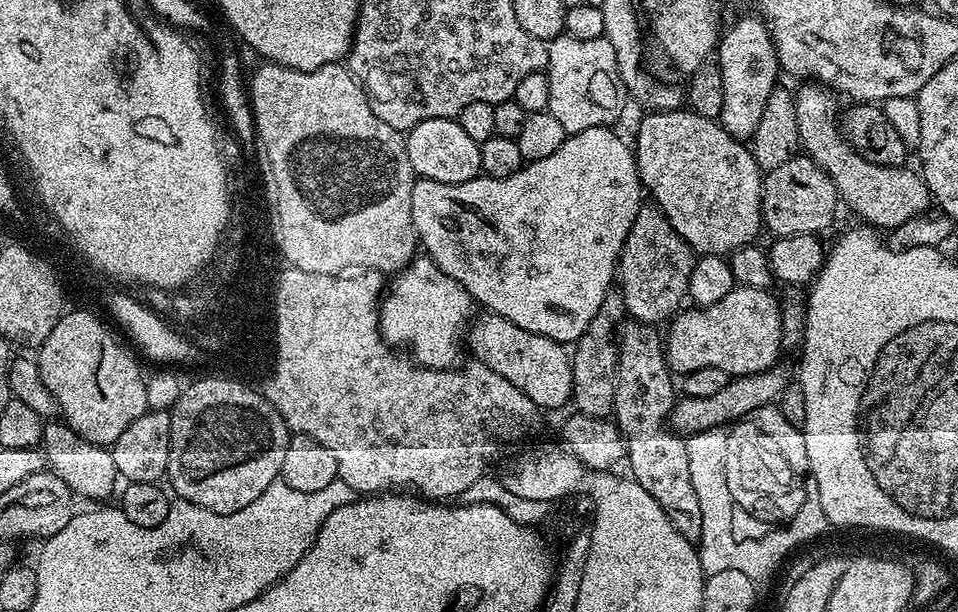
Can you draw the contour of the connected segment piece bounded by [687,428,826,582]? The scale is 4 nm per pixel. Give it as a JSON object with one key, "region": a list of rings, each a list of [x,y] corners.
{"region":[[[712,428],[708,432],[698,432],[695,436],[687,437],[690,478],[702,506],[702,538],[698,542],[700,565],[705,577],[718,574],[722,570],[739,570],[753,582],[761,582],[783,562],[787,552],[814,539],[826,528],[822,502],[816,499],[816,483],[811,483],[806,487],[806,502],[802,502],[798,514],[794,514],[792,520],[773,527],[776,528],[773,532],[764,532],[760,536],[760,517],[738,506],[738,502],[734,502],[734,494],[730,494],[726,486],[724,472],[727,441],[728,434],[724,428]]]}

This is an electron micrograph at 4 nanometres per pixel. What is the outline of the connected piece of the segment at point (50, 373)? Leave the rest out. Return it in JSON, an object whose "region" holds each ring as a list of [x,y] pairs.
{"region":[[[65,311],[43,344],[39,345],[40,373],[60,407],[63,423],[69,424],[79,436],[95,444],[110,446],[134,422],[149,411],[146,402],[145,373],[140,373],[136,360],[116,341],[116,336],[92,312]]]}

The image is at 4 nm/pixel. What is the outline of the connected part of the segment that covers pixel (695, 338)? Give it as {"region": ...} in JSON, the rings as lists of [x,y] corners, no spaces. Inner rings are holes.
{"region":[[[737,286],[726,298],[718,298],[718,302],[681,311],[671,321],[672,329],[666,332],[669,369],[676,374],[687,374],[703,367],[717,367],[735,378],[777,367],[776,359],[782,356],[782,318],[779,299],[772,294],[766,288]]]}

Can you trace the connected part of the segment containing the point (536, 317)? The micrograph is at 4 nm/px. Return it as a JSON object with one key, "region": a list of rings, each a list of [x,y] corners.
{"region":[[[611,127],[591,128],[569,135],[568,139],[562,142],[562,146],[558,146],[558,150],[550,154],[550,158],[525,163],[520,171],[510,174],[510,178],[490,178],[481,174],[472,179],[470,186],[417,179],[414,190],[410,194],[410,214],[414,218],[419,247],[445,274],[454,278],[454,282],[462,285],[479,307],[480,304],[484,307],[481,309],[487,310],[491,315],[501,316],[514,322],[514,326],[522,326],[522,330],[542,334],[565,346],[571,345],[580,339],[586,326],[590,326],[594,314],[598,314],[598,306],[602,306],[602,298],[606,298],[608,289],[613,287],[614,277],[618,272],[620,253],[624,251],[624,243],[630,234],[630,226],[634,226],[634,218],[640,213],[642,207],[640,172],[636,169],[633,149],[629,141],[627,144],[618,133],[612,131],[616,130]]]}

